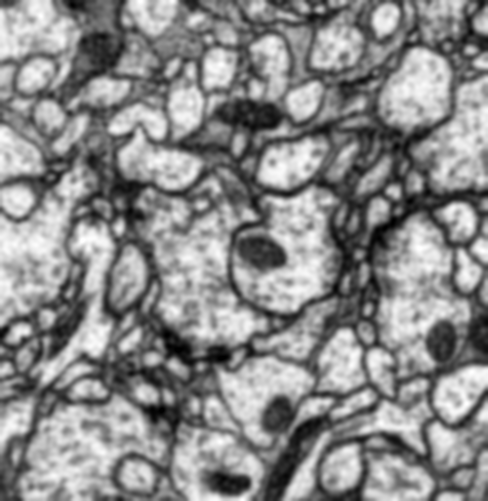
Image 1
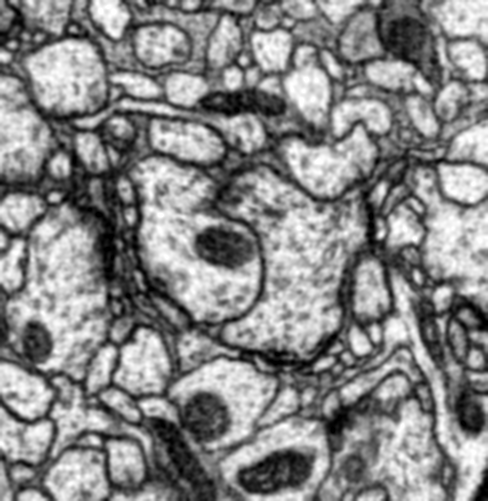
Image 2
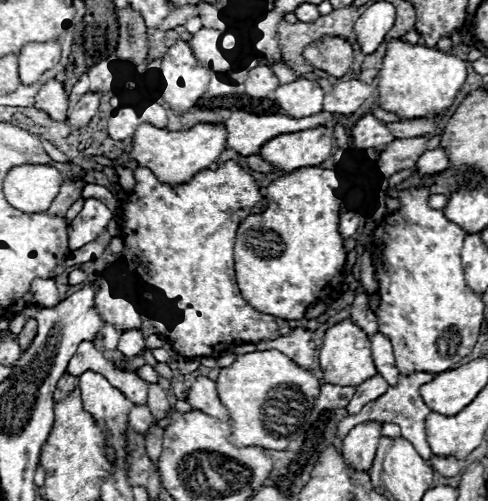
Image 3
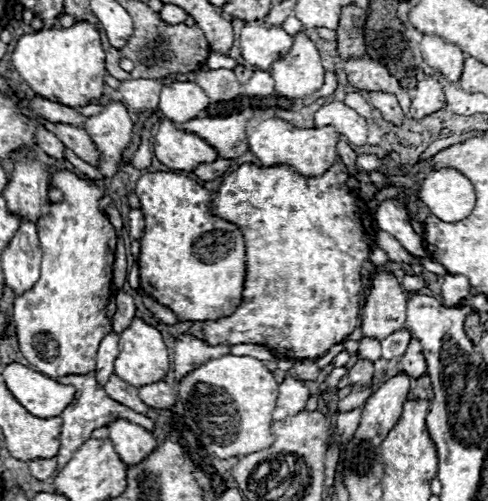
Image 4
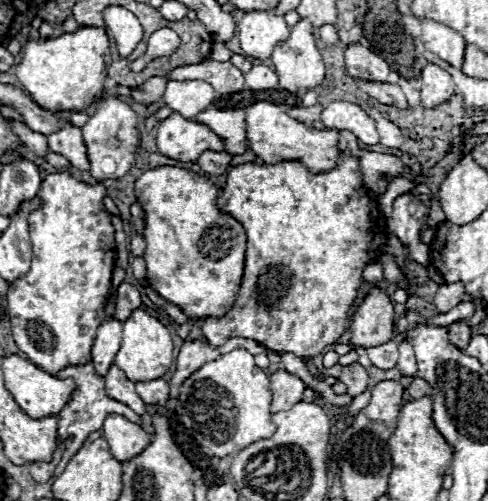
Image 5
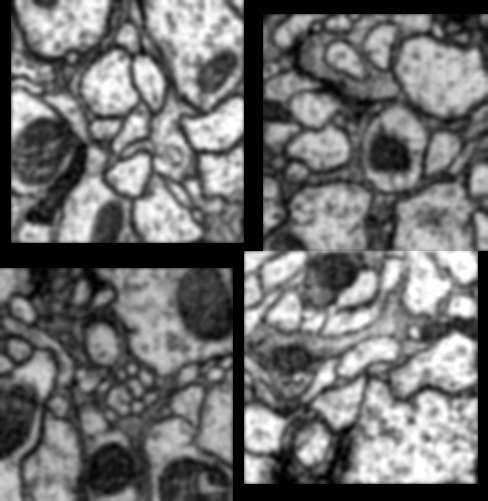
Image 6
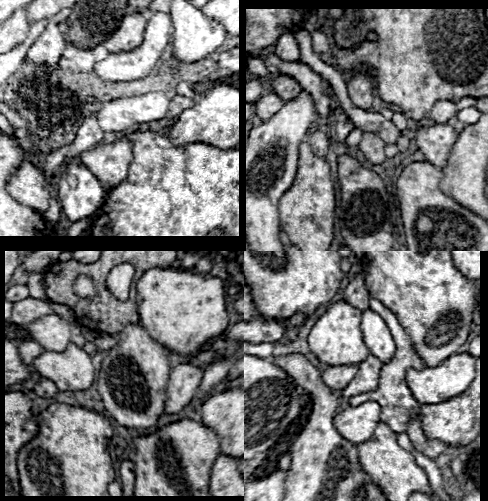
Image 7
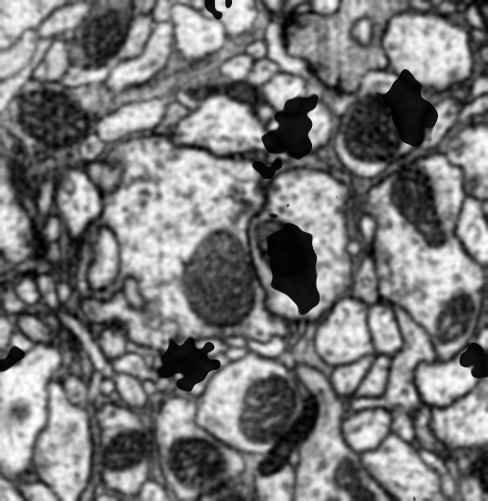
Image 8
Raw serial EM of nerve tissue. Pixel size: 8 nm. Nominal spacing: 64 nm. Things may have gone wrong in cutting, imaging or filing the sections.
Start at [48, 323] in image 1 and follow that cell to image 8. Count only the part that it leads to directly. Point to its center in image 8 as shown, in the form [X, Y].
[27, 291]

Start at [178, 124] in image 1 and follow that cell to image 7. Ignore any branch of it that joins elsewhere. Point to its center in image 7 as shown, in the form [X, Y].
[196, 37]

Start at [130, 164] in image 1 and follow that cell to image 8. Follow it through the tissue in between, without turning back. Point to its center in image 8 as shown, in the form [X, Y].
[223, 126]

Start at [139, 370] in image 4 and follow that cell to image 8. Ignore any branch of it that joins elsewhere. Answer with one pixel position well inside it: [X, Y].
[344, 338]

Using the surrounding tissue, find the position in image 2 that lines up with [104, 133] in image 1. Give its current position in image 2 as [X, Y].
[394, 126]

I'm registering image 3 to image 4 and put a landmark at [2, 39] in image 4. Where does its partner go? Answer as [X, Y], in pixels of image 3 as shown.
[479, 53]

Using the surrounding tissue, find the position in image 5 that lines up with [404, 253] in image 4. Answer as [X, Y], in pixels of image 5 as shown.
[404, 258]

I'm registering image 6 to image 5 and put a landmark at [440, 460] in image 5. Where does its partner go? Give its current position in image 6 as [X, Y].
[35, 477]

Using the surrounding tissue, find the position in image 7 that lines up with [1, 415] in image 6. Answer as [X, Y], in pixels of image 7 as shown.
[264, 156]

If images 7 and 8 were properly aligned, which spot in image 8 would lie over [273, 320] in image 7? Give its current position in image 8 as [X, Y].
[281, 320]

